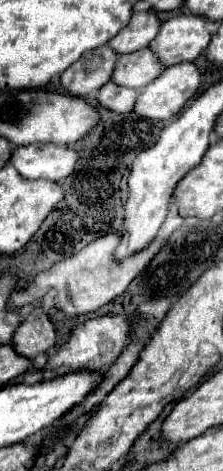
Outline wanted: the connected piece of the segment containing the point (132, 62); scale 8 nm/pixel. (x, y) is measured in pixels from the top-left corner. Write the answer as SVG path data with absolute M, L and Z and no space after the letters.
M144 48L132 54L118 56L110 82L132 90L142 90L146 84L150 84L150 80L154 80L162 72L162 68L164 66L152 56L152 52Z

